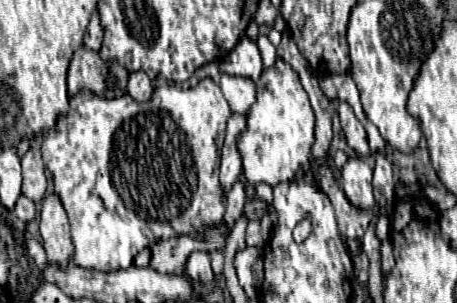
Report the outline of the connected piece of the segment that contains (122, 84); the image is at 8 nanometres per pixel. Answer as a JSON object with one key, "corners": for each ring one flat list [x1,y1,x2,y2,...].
{"corners":[[81,46,69,64,69,96,87,88,103,98,119,98,127,94,127,78,129,72,119,62,103,62,97,52]]}

